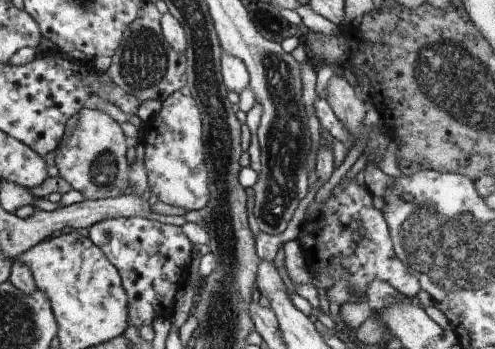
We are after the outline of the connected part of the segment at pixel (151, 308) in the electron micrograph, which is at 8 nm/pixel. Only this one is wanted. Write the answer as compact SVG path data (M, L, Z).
M145 217L105 218L93 224L89 239L99 245L122 276L130 299L129 326L152 324L156 317L172 319L175 296L188 280L188 266L193 259L193 244L182 227Z

